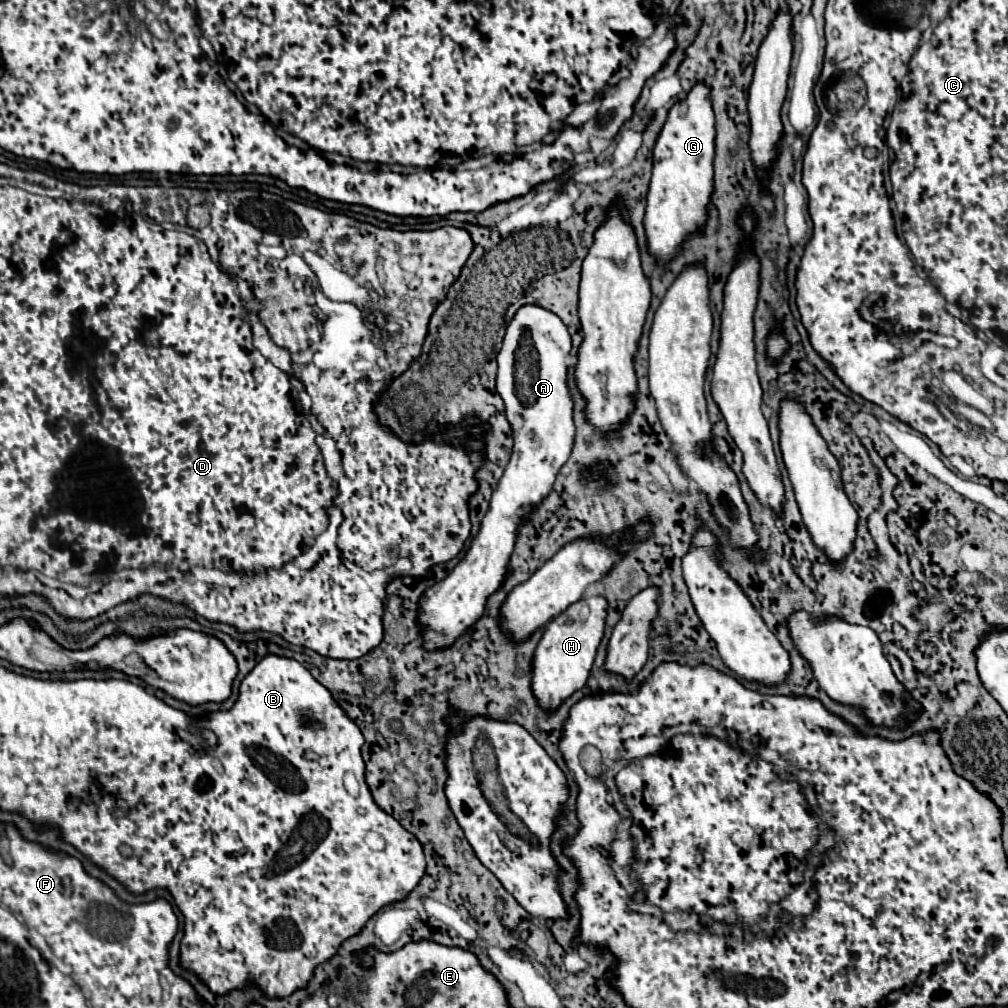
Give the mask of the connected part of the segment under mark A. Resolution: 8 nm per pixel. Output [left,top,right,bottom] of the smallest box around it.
[420,304,576,648]

